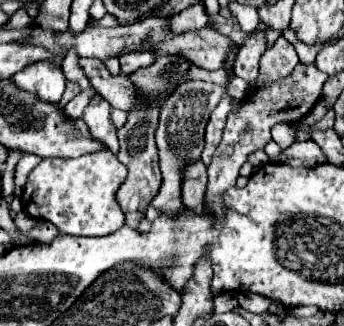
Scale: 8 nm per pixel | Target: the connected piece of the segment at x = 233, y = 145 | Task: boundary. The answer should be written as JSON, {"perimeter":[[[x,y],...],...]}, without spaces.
{"perimeter":[[[298,64],[294,72],[288,78],[282,78],[274,84],[268,84],[264,90],[248,94],[244,106],[240,110],[234,110],[228,114],[224,132],[222,132],[222,142],[216,148],[216,154],[212,158],[212,164],[208,166],[208,190],[204,198],[204,208],[208,214],[212,214],[216,220],[224,220],[224,192],[236,184],[238,170],[246,162],[246,156],[250,152],[256,152],[264,148],[270,136],[270,128],[278,122],[298,122],[304,118],[314,104],[318,102],[322,94],[322,86],[328,80],[324,72],[320,72],[314,64]]]}

